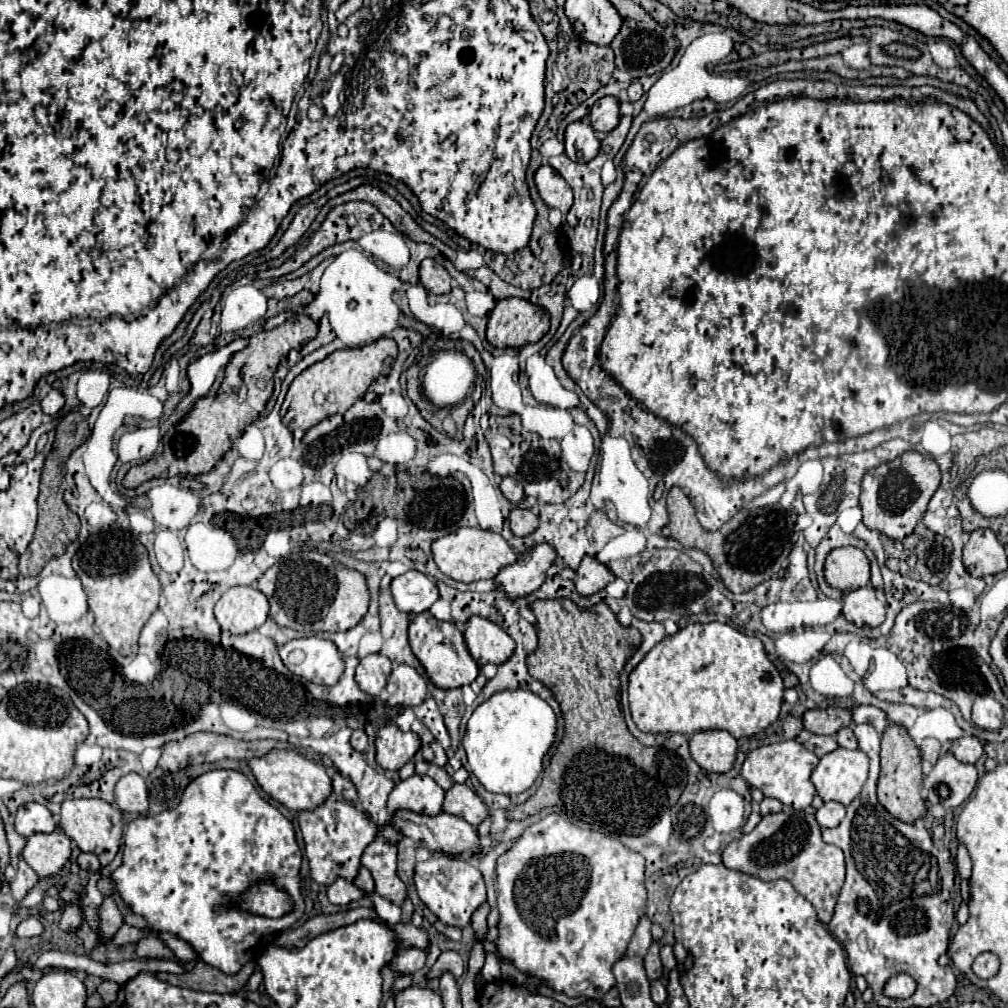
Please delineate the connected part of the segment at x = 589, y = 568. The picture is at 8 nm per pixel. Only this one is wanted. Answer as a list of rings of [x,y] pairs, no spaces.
[[[585,556],[581,560],[581,566],[573,578],[579,594],[583,594],[583,596],[591,596],[591,594],[603,590],[613,580],[615,580],[615,574],[605,564],[595,560],[593,556]]]

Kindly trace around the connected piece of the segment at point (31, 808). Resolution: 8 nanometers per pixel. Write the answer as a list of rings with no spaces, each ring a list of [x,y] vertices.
[[[27,802],[15,814],[15,830],[27,838],[33,832],[53,832],[55,822],[51,812],[43,804]]]

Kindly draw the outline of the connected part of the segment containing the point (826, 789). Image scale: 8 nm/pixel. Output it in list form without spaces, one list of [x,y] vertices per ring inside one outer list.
[[[837,748],[825,754],[811,774],[811,782],[817,788],[817,794],[829,802],[841,802],[845,806],[861,792],[869,770],[869,758],[863,750]]]

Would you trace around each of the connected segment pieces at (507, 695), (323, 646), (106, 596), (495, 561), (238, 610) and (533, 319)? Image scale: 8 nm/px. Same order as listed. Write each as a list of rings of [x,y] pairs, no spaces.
[[[503,690],[475,708],[467,722],[463,748],[471,772],[495,794],[521,794],[529,790],[543,770],[543,756],[553,744],[557,718],[551,706],[529,690]]]
[[[305,636],[289,640],[279,648],[283,664],[307,682],[333,686],[343,674],[343,658],[331,640],[319,636]]]
[[[115,528],[91,534],[75,552],[71,564],[81,578],[83,590],[87,592],[89,610],[95,614],[95,624],[99,626],[105,642],[125,656],[131,654],[141,628],[157,610],[161,594],[161,584],[151,570],[147,548],[133,532]]]
[[[457,528],[455,532],[443,538],[437,538],[431,544],[431,550],[433,550],[433,560],[439,566],[439,570],[457,582],[495,578],[503,566],[517,560],[517,554],[499,534],[481,530],[481,528]]]
[[[233,586],[215,604],[215,618],[221,630],[247,634],[257,630],[269,616],[267,596],[253,586]]]
[[[523,298],[499,300],[489,314],[487,342],[495,348],[521,348],[549,332],[549,312]]]

